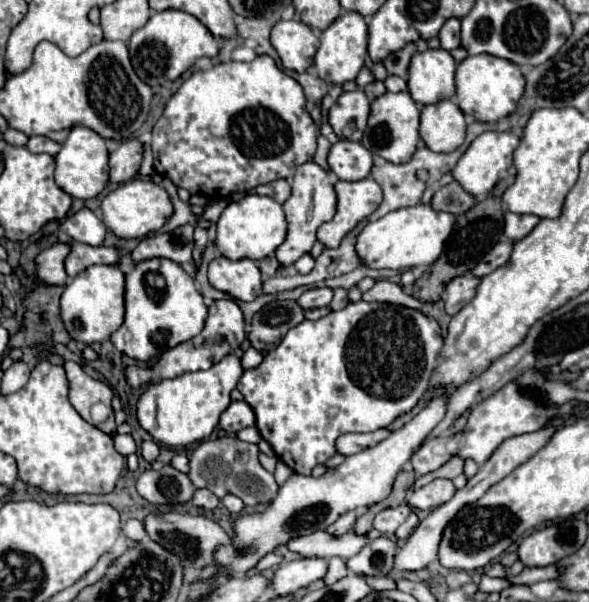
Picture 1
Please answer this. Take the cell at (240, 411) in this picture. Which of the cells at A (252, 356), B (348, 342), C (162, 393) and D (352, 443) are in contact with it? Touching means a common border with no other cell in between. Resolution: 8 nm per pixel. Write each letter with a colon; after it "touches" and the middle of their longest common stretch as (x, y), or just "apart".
A: apart
B: touches (252, 411)
C: touches (221, 413)
D: apart

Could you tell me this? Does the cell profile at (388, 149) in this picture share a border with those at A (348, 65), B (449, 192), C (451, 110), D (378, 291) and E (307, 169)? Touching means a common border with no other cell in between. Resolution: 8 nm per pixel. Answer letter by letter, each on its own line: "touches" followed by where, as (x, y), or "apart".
A: apart
B: apart
C: touches (419, 122)
D: apart
E: apart

